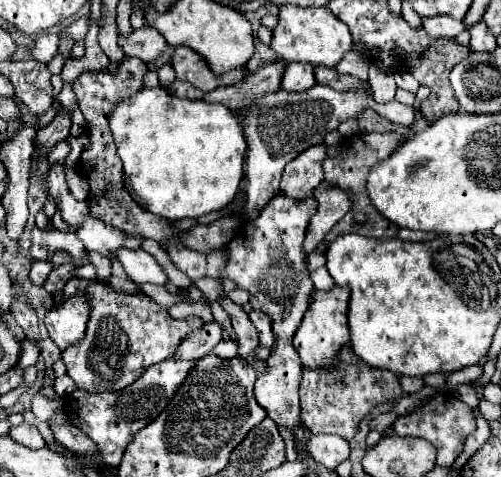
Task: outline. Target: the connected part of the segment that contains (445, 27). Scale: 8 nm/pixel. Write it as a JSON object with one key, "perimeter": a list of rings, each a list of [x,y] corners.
{"perimeter":[[[436,16],[432,18],[422,19],[423,27],[427,28],[427,32],[431,36],[457,36],[463,30],[467,30],[467,26],[463,26],[461,20],[455,20],[449,16]]]}

